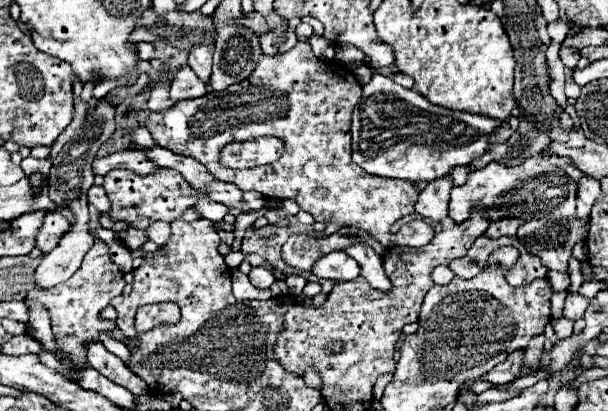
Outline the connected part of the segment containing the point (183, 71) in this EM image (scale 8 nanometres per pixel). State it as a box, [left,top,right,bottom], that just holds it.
[170,64,208,102]

